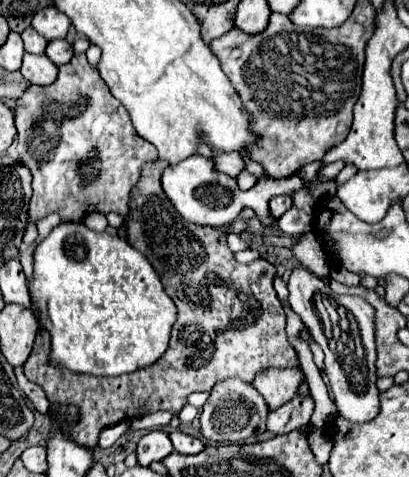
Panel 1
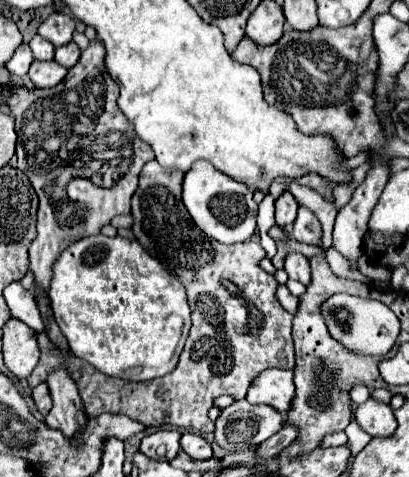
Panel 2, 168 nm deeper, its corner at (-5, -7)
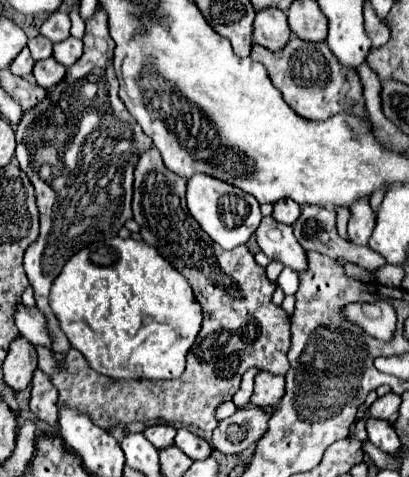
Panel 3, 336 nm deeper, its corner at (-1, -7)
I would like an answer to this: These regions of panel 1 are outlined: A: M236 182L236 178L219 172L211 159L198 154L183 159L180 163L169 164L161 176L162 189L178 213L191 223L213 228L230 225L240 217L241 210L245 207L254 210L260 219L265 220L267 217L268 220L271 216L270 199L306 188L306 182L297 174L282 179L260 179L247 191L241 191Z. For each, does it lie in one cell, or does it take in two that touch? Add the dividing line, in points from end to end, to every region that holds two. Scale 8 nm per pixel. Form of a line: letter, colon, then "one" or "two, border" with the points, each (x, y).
A: one

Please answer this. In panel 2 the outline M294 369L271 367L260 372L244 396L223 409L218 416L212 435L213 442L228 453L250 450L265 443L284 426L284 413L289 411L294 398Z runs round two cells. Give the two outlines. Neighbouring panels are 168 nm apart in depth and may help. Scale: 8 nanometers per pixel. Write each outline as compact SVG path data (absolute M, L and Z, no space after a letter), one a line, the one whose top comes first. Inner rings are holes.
M271 367L260 372L244 396L253 405L267 405L284 414L294 398L294 369Z
M236 399L234 404L223 409L218 416L212 435L213 442L219 444L228 453L250 450L265 443L284 426L284 415L267 405L253 405L244 399Z

